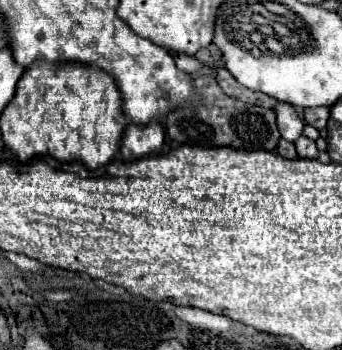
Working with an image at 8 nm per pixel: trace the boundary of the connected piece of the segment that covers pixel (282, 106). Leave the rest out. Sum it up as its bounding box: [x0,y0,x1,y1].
[273,101,303,141]

